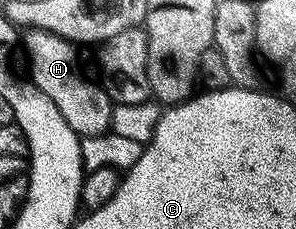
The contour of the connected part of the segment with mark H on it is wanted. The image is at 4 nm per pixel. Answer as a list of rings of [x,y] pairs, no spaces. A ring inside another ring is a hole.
[[[32,28],[22,37],[21,44],[27,47],[27,64],[31,67],[30,83],[65,118],[65,122],[73,129],[76,136],[99,136],[111,127],[115,104],[111,95],[103,89],[102,83],[94,75],[91,76],[83,69],[83,56],[80,45],[61,38],[52,32],[42,32],[40,28]],[[28,35],[28,36],[27,36]]]

